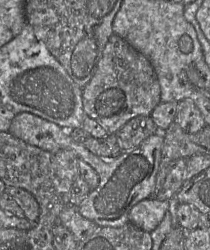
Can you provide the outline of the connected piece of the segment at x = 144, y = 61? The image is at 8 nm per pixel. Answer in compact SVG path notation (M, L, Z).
M112 35L95 67L90 81L82 88L87 117L100 122L109 134L115 134L129 120L150 115L161 103L161 87L150 61L124 39Z

